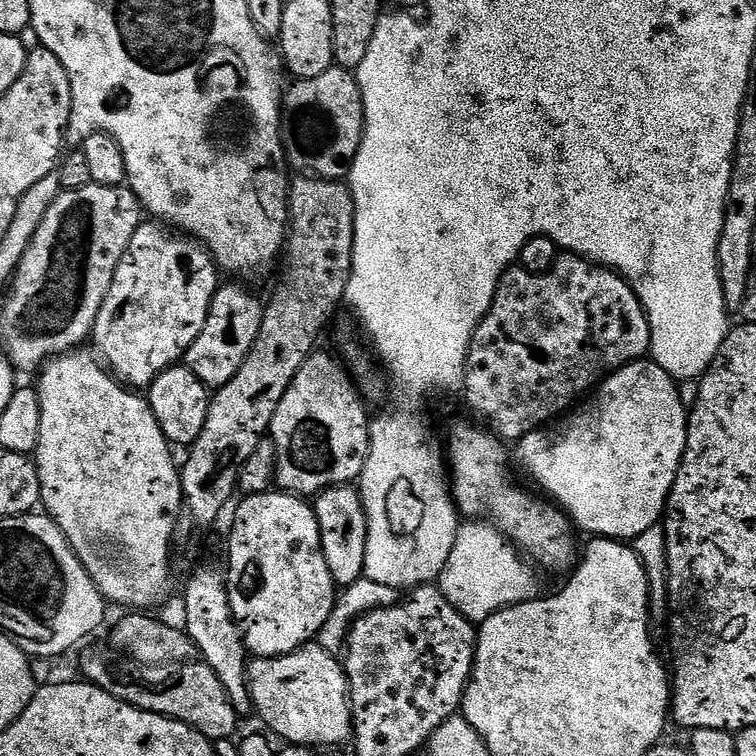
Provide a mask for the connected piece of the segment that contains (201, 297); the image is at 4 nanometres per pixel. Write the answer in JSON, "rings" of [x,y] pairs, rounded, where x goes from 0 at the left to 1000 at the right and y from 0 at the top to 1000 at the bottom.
{"rings":[[[187,295],[175,308],[172,324],[175,382],[169,386],[169,398],[165,399],[164,409],[155,415],[153,425],[144,431],[143,451],[138,455],[138,466],[143,470],[142,480],[147,491],[165,509],[180,516],[194,515],[212,493],[245,475],[254,454],[263,448],[275,430],[280,396],[286,392],[287,345],[263,321],[253,316],[233,317],[234,308],[228,307],[216,307],[201,296]]]}

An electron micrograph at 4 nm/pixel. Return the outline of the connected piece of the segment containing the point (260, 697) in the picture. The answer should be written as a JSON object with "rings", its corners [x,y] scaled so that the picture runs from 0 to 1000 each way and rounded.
{"rings":[[[407,854],[396,862],[385,862],[381,868],[354,870],[340,884],[327,885],[327,898],[331,901],[332,930],[336,940],[349,951],[351,964],[362,972],[372,972],[382,985],[414,987],[413,984],[450,984],[464,975],[468,968],[466,933],[460,896],[451,874],[443,873],[429,857]]]}

